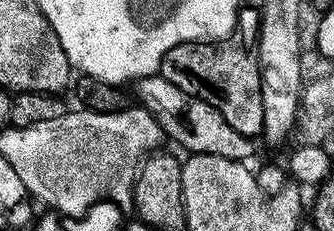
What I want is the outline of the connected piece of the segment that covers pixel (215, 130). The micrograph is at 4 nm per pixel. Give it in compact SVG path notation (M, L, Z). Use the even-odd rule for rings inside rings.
M160 75L139 77L136 88L138 97L142 100L139 101L141 108L147 109L158 120L163 134L169 140L171 137L176 144L183 145L187 154L220 155L224 159L241 162L245 162L253 155L255 142L251 138L240 135L240 131L229 125L228 119L224 119L224 115L220 115L216 107L204 103L199 97L180 91L180 87L168 83L168 79Z

